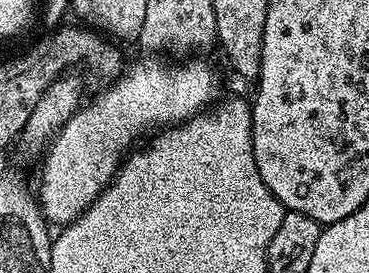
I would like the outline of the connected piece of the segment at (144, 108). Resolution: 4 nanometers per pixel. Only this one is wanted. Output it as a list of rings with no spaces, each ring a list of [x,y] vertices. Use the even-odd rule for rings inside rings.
[[[144,57],[128,72],[125,70],[117,83],[112,83],[93,103],[85,102],[80,110],[66,121],[66,125],[57,131],[52,142],[43,152],[44,164],[40,167],[40,191],[38,202],[44,218],[49,224],[67,225],[76,222],[91,203],[101,195],[104,188],[116,177],[132,142],[139,135],[147,133],[151,127],[167,129],[194,118],[201,111],[217,102],[216,75],[200,60],[200,57],[188,57],[185,63],[163,63],[160,57]]]

